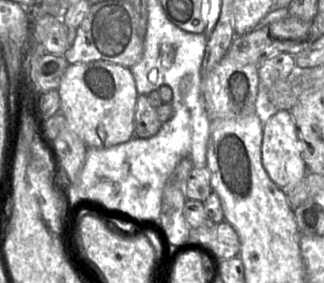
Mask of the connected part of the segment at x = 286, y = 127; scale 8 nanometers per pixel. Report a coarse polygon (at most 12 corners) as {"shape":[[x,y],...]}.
{"shape":[[289,110],[263,126],[262,164],[283,190],[307,174]]}

